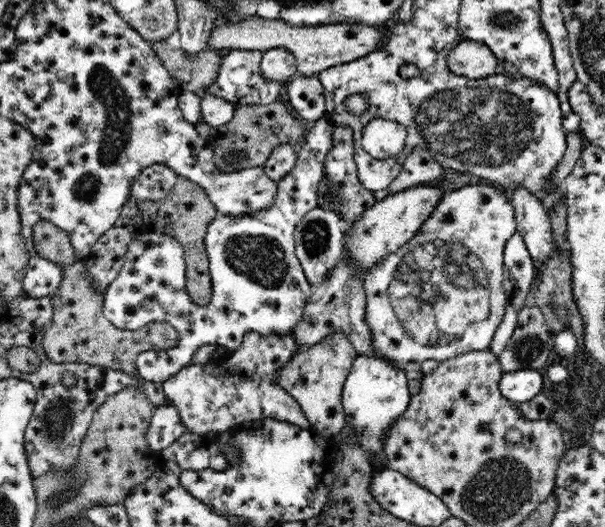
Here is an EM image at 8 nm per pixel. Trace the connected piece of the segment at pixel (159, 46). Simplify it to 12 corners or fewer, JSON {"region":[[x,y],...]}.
{"region":[[154,41],[157,57],[181,91],[205,92],[216,79],[222,52],[188,56]]}

